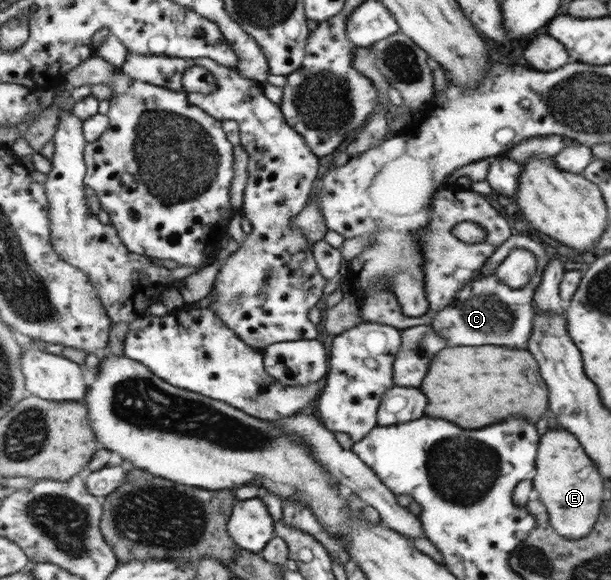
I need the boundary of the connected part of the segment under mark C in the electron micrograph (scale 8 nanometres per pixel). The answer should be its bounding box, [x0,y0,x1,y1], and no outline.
[432,234,547,350]

